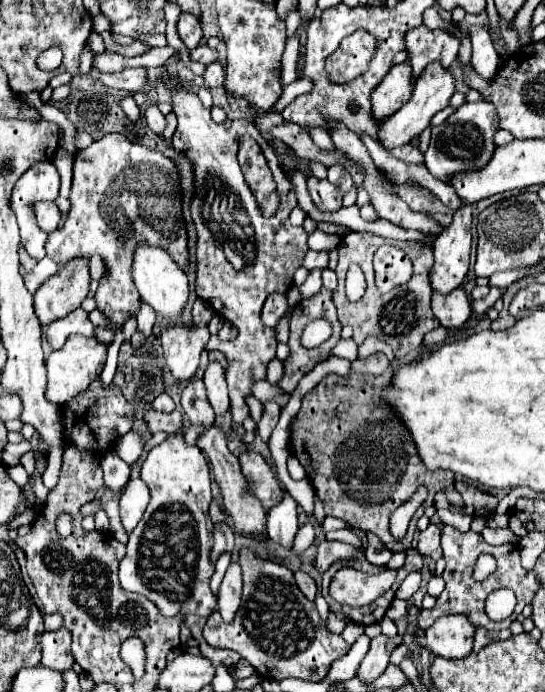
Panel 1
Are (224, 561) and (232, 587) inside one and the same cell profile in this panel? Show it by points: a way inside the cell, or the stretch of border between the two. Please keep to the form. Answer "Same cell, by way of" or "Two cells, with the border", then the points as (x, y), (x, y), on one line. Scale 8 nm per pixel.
Two cells, with the border (217, 598), (220, 586), (222, 584), (222, 580), (224, 579), (224, 576), (226, 575), (226, 572), (230, 564), (232, 563)

